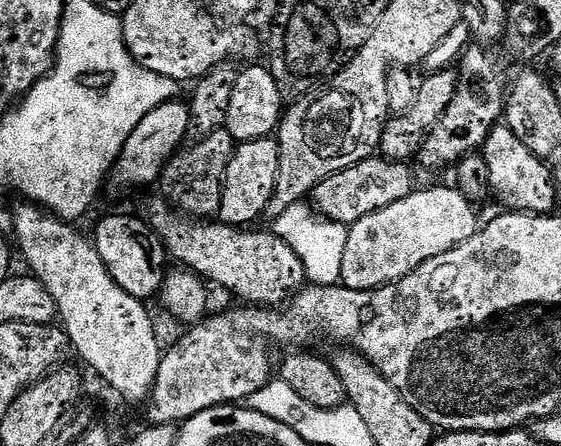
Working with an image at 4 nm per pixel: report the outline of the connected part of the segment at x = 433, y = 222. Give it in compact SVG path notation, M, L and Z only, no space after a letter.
M457 187L450 189L422 189L409 193L400 203L392 203L354 225L349 226L348 243L344 247L344 267L342 268L341 284L347 289L381 289L384 285L393 285L402 281L421 265L427 265L432 259L452 251L457 245L463 245L472 235L478 232L480 220L475 206Z

